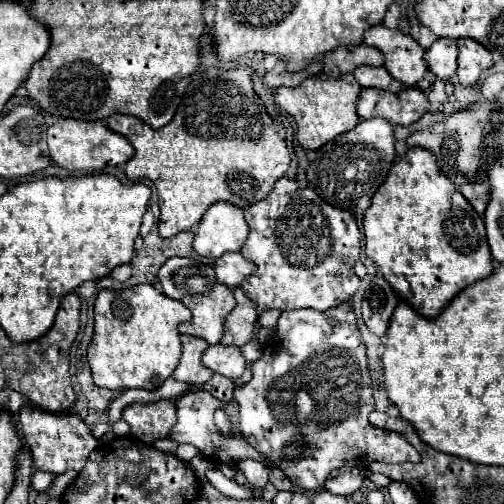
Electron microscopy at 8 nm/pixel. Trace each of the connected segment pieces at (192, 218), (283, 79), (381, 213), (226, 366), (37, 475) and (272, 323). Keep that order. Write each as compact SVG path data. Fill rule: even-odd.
M242 66L242 68L236 68L236 70L228 70L228 72L226 72L226 70L218 70L218 68L208 68L208 70L204 70L204 72L196 72L196 74L192 76L186 92L188 92L188 100L178 106L174 118L172 118L164 128L160 128L160 130L152 130L152 128L150 128L148 124L144 124L140 118L126 116L126 114L112 114L112 116L108 118L108 122L106 122L112 132L124 136L124 138L134 146L134 150L136 150L136 154L134 154L134 156L128 160L128 164L126 164L126 176L128 176L130 180L148 178L148 180L154 182L154 186L156 186L156 190L158 190L160 236L162 236L162 238L170 238L170 236L174 236L174 234L178 234L178 232L192 230L192 228L200 222L200 218L202 218L202 214L208 210L208 206L214 204L214 202L218 202L218 200L230 202L230 204L234 204L234 206L238 206L238 208L248 208L248 206L260 202L262 198L266 198L266 196L272 192L276 180L286 174L288 164L290 164L288 148L286 148L286 142L284 142L284 126L276 124L276 122L266 114L266 108L260 106L260 100L258 100L258 96L256 96L254 90L252 90L252 70L250 70L250 68L244 68L244 66Z
M278 62L266 76L264 76L264 86L266 88L280 88L280 86L288 86L288 88L296 88L300 86L308 76L320 74L320 64L314 62L314 66L308 66L308 70L302 70L300 74L288 74L284 70L284 62Z
M424 148L398 156L388 178L364 212L364 254L382 270L388 284L420 316L436 318L466 286L494 270L480 214L438 172L436 158Z
M210 346L202 358L202 364L214 374L222 374L230 380L236 380L246 370L246 360L238 346Z
M34 472L32 478L30 478L32 488L34 488L36 492L46 492L48 486L52 484L52 480L54 480L54 474L48 474L48 472Z
M276 310L262 312L262 314L258 316L258 324L264 326L264 328L268 328L268 330L274 330L274 328L276 328L276 320L278 320L278 316L280 316L280 312L276 312Z

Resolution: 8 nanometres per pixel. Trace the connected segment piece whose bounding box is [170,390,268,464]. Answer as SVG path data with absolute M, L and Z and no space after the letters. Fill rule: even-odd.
M196 390L196 392L184 394L176 402L176 410L178 410L178 424L174 426L170 440L176 440L178 444L186 442L186 444L196 446L214 464L238 464L240 460L246 460L246 458L254 458L258 462L268 464L266 458L260 458L260 454L242 437L239 428L239 406L236 402L226 404L226 402L220 402L218 398L214 398L206 390ZM216 410L224 410L232 423L232 432L228 436L224 436L214 422Z

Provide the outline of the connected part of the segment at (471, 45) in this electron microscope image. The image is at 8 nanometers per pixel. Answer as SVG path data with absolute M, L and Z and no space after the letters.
M470 38L458 40L460 58L458 58L458 80L462 86L474 86L482 70L492 66L492 54L478 42Z

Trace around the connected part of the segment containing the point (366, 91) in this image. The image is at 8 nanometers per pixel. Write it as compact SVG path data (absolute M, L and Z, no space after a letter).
M362 88L358 100L358 116L362 120L386 118L392 124L410 126L428 112L428 98L422 90L406 88L398 94L380 88Z

